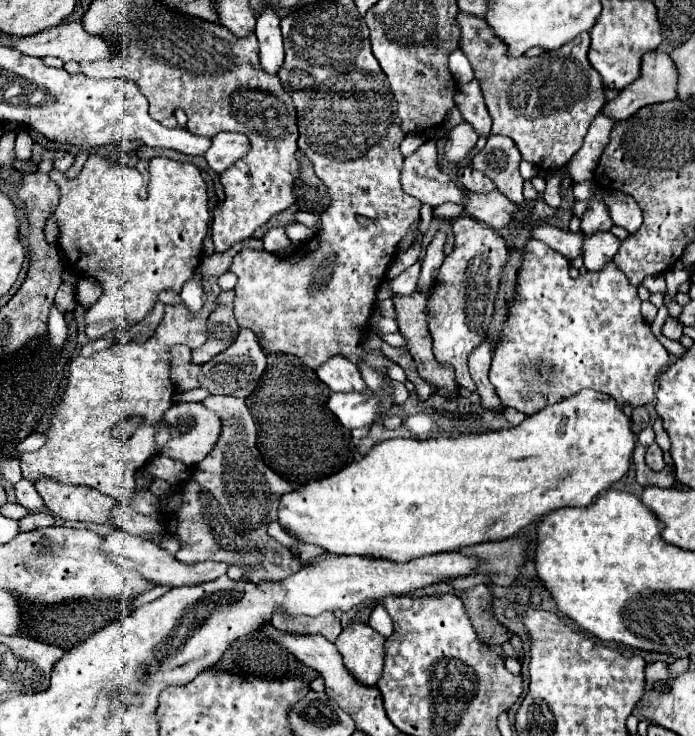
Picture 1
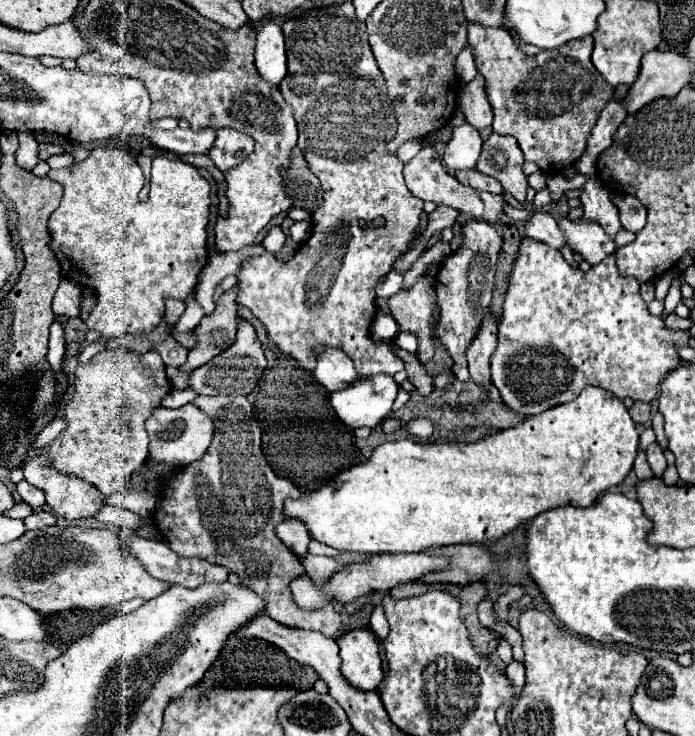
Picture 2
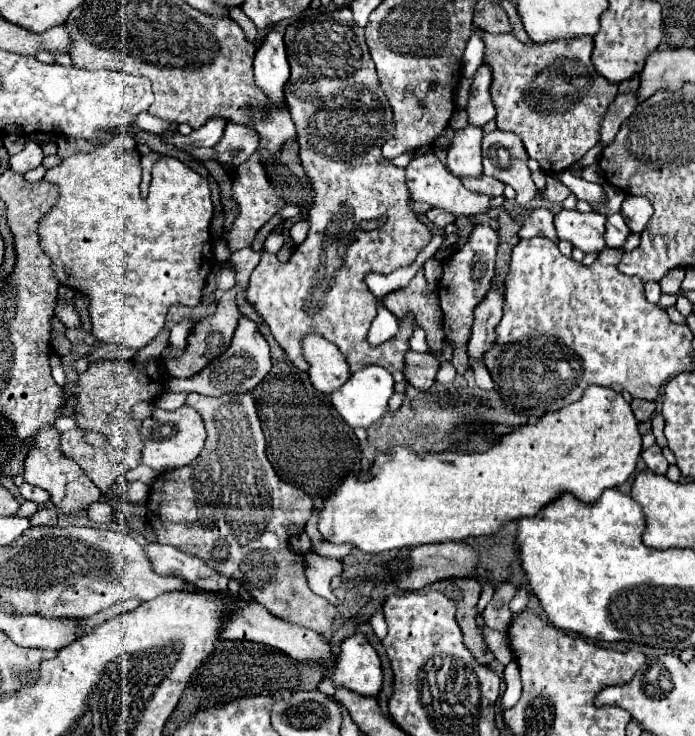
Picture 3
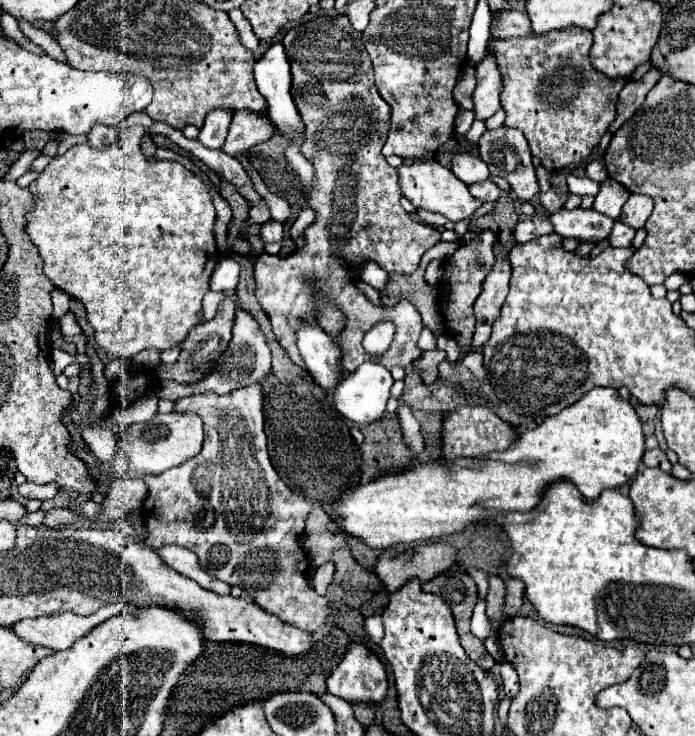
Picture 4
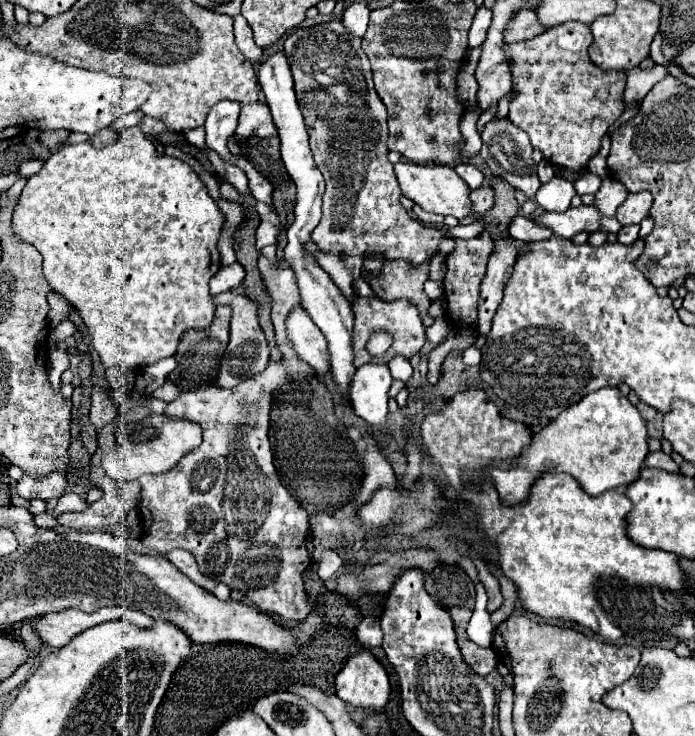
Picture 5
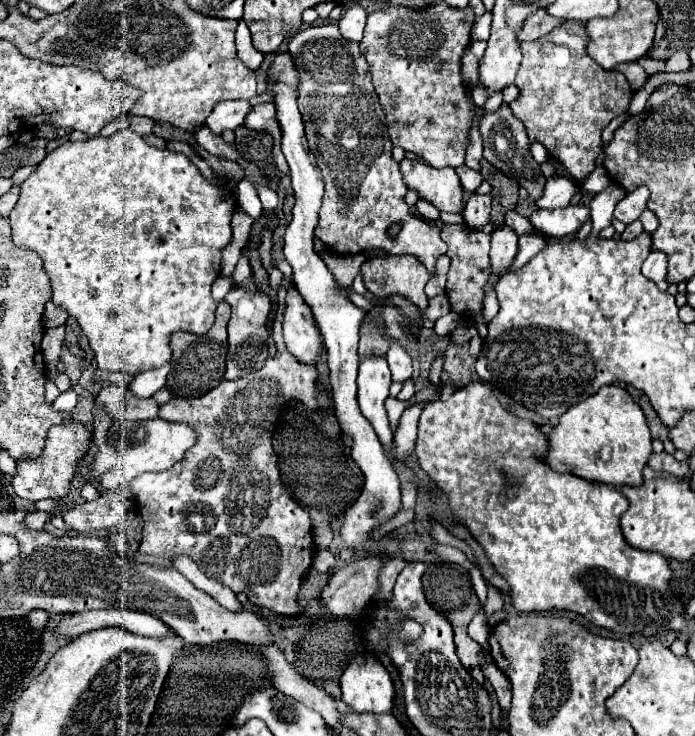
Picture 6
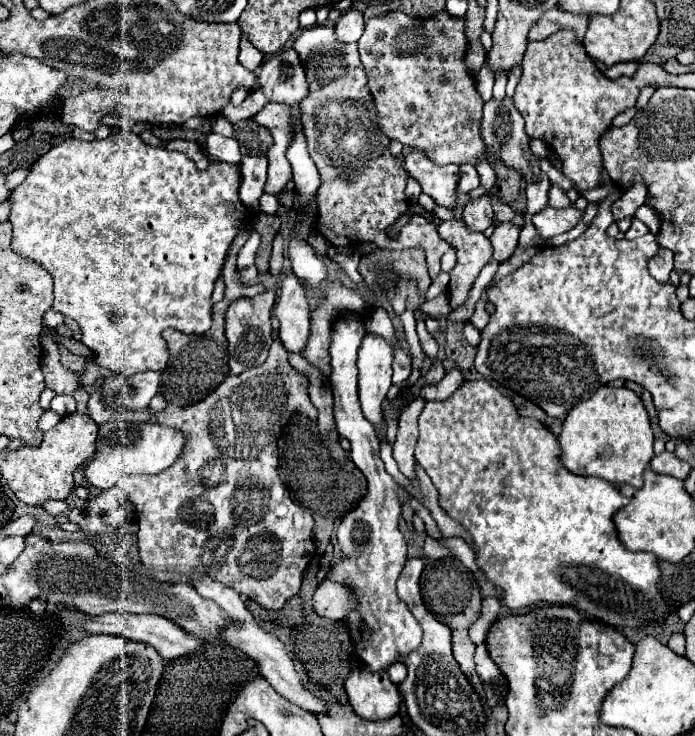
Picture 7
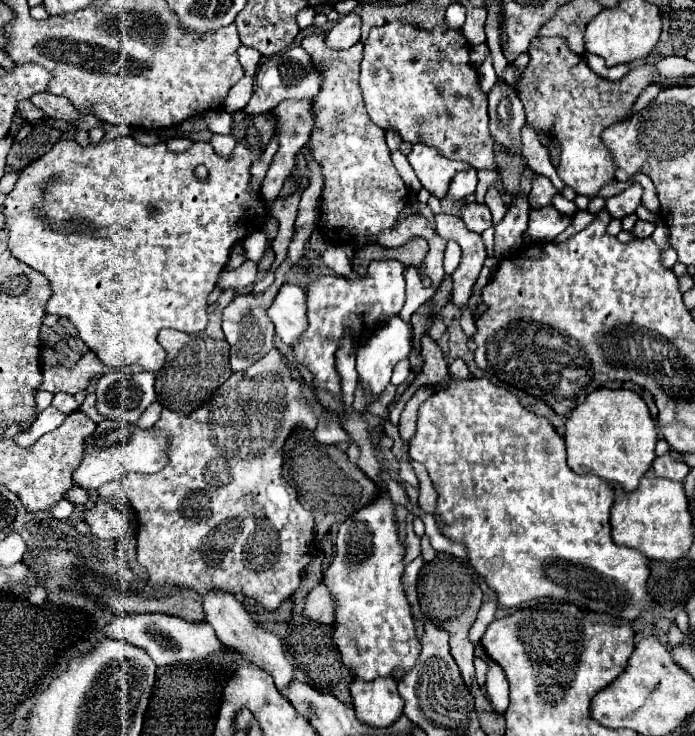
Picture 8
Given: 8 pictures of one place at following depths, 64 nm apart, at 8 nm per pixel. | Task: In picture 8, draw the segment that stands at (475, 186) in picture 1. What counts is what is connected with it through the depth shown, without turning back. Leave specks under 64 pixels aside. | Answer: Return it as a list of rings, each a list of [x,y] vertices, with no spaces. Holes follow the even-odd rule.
[[[468,202],[462,206],[462,220],[468,230],[482,234],[486,228],[492,226],[492,216],[486,204],[478,202]]]

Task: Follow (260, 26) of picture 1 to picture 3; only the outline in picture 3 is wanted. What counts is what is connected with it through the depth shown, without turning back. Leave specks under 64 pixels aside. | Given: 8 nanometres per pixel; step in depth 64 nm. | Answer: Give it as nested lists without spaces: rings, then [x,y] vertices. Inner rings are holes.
[[[268,30],[262,44],[258,44],[254,56],[254,78],[258,88],[266,92],[270,100],[276,100],[284,108],[284,84],[290,76],[290,66],[284,50],[284,40],[278,30]]]

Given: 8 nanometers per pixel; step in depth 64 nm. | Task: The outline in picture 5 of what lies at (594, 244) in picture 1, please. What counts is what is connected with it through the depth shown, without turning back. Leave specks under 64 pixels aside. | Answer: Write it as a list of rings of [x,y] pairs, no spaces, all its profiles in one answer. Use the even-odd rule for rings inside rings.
[[[578,206],[578,208],[568,208],[566,212],[544,212],[542,216],[534,218],[538,224],[552,228],[556,236],[562,236],[566,240],[574,238],[578,232],[588,232],[594,234],[598,230],[604,232],[618,232],[620,222],[616,218],[602,216],[594,206]]]

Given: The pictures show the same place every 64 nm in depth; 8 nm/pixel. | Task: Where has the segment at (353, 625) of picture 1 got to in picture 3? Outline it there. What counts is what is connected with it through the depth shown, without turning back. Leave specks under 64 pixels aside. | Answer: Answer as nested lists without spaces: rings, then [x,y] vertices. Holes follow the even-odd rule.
[[[352,634],[342,642],[336,670],[332,678],[324,678],[320,682],[318,690],[332,696],[338,684],[360,696],[376,696],[380,692],[380,658],[364,634]]]

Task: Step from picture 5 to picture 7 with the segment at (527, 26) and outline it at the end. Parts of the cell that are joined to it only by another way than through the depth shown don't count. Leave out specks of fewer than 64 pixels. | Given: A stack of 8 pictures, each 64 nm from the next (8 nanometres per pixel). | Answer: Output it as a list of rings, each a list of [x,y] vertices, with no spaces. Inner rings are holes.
[[[548,10],[538,18],[536,24],[532,24],[532,28],[528,32],[528,40],[544,40],[546,36],[550,36],[558,30],[564,30],[564,28],[576,30],[578,40],[582,40],[586,34],[588,20],[590,20],[588,16],[568,16],[568,12]]]

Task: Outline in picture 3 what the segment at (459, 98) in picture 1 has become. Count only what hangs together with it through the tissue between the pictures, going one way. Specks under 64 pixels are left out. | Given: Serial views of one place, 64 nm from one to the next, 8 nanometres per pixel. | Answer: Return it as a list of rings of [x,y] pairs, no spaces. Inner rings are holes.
[[[480,66],[470,86],[470,96],[468,96],[468,106],[466,106],[468,124],[482,128],[496,116],[496,108],[488,96],[490,82],[492,82],[492,74],[488,72],[488,68]]]

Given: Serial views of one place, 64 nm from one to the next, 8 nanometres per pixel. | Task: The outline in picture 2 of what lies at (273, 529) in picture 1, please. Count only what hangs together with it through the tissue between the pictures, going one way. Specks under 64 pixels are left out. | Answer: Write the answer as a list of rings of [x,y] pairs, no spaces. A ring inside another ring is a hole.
[[[284,520],[282,524],[276,526],[276,536],[282,538],[282,542],[296,554],[296,556],[304,556],[308,550],[308,542],[310,536],[304,528],[302,522],[298,520]]]

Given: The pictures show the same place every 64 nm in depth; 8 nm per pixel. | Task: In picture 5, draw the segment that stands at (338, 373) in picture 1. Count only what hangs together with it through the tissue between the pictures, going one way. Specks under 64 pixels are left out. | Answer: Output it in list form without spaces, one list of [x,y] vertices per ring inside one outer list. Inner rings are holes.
[[[298,306],[294,308],[294,312],[290,312],[286,320],[286,330],[300,360],[310,364],[316,376],[324,376],[330,370],[328,342],[324,340],[324,334],[316,328],[308,312],[304,312],[304,308]]]

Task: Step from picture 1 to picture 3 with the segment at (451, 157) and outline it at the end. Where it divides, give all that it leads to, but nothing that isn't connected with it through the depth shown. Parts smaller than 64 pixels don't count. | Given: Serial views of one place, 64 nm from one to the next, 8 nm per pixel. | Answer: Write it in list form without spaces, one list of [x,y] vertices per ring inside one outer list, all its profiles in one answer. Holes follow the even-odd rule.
[[[466,126],[454,134],[448,148],[446,164],[456,176],[478,176],[482,174],[482,128]]]

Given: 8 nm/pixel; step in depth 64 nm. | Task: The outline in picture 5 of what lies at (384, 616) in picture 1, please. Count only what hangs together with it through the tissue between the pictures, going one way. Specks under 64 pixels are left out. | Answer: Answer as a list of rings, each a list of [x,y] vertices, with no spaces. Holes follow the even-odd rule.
[[[366,616],[360,626],[358,626],[358,640],[364,646],[380,646],[382,644],[382,628],[380,628],[380,620],[374,616]]]

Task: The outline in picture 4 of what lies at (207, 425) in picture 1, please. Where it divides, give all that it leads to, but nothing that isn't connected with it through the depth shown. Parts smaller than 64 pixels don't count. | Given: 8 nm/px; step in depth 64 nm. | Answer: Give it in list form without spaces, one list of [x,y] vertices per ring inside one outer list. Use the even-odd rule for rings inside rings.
[[[156,412],[152,420],[132,424],[128,428],[124,450],[130,452],[132,470],[148,470],[150,474],[160,474],[196,456],[196,452],[202,450],[202,440],[204,440],[202,420],[194,412],[170,412],[170,414]]]

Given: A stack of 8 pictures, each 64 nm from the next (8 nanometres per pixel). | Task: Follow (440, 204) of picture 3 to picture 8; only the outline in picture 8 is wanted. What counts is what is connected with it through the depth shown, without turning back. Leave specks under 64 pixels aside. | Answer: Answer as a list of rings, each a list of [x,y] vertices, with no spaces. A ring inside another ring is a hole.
[[[416,144],[408,154],[408,162],[414,168],[422,186],[438,200],[446,196],[454,174],[464,168],[470,168],[468,164],[440,158],[440,154],[434,148],[428,148],[426,144]]]

